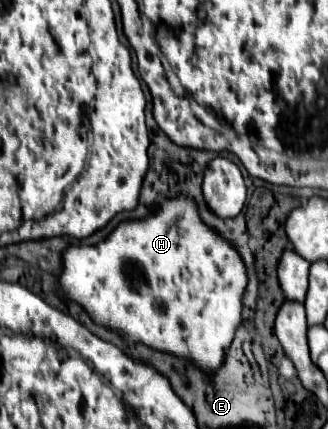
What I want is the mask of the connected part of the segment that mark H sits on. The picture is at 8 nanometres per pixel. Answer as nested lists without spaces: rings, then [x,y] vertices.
[[[191,198],[165,200],[153,216],[119,224],[107,240],[93,248],[71,246],[63,260],[65,270],[59,278],[63,286],[61,290],[65,290],[67,298],[79,302],[97,324],[117,330],[131,342],[191,358],[205,372],[223,364],[223,350],[231,344],[235,330],[241,324],[241,298],[247,286],[247,276],[237,250],[201,222]]]

